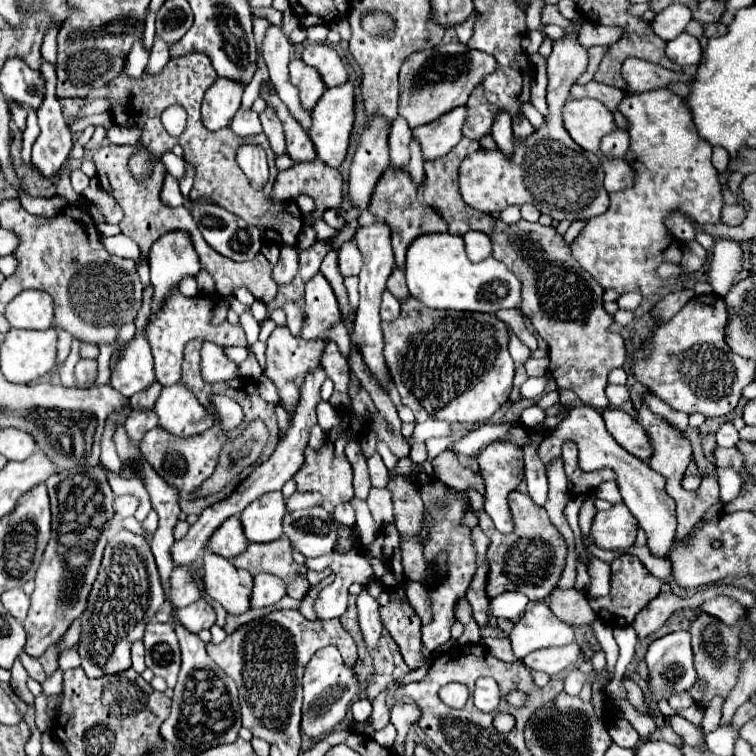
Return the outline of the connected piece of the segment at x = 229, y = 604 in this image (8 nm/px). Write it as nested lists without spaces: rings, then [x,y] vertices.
[[[205,551],[203,557],[205,591],[219,601],[227,613],[241,615],[249,609],[253,577],[245,569],[237,569],[229,559]]]

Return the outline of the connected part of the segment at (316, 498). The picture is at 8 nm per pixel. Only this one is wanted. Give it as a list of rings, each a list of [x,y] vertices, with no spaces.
[[[297,491],[287,499],[287,509],[303,509],[303,507],[321,507],[321,495]]]

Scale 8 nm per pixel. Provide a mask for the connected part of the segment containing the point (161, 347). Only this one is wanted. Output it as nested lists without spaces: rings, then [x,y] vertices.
[[[175,291],[173,297],[169,297],[169,301],[165,301],[165,305],[161,307],[161,313],[157,313],[153,317],[153,321],[147,327],[147,339],[149,339],[149,345],[151,345],[151,353],[155,357],[155,375],[157,375],[157,381],[161,385],[175,385],[179,381],[181,363],[183,363],[183,349],[191,339],[213,341],[221,347],[227,347],[227,345],[247,347],[245,333],[239,325],[223,323],[219,327],[213,327],[209,323],[211,315],[213,315],[213,303],[211,301],[205,301],[203,297],[187,299],[179,291]]]

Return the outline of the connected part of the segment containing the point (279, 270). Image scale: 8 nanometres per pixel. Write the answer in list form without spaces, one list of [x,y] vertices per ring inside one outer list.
[[[281,245],[281,259],[279,263],[273,267],[273,281],[277,285],[287,285],[293,281],[293,277],[297,275],[297,267],[299,267],[299,261],[297,261],[297,247],[287,247],[287,245]]]

